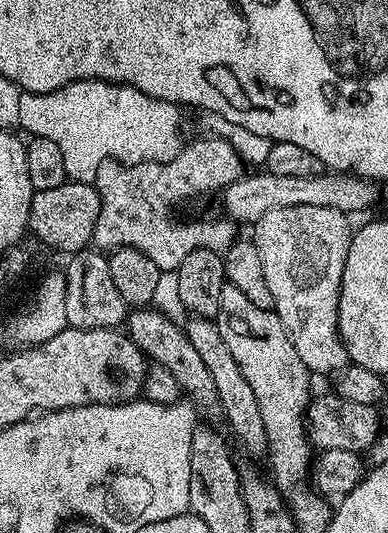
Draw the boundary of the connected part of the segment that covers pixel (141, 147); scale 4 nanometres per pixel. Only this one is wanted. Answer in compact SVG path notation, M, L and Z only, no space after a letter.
M95 78L71 82L45 94L24 92L18 100L19 129L32 138L45 138L58 144L62 161L66 163L66 172L73 182L95 183L98 168L109 160L121 164L135 164L145 160L169 162L182 149L180 114L181 107L174 102L151 98L146 96L146 92L138 92L138 88L119 86L116 82L97 82Z

